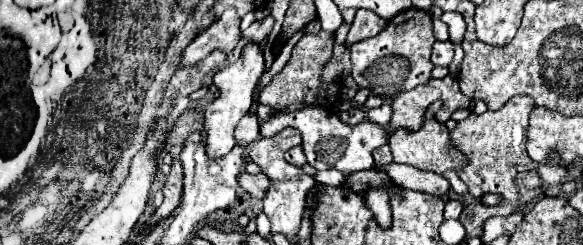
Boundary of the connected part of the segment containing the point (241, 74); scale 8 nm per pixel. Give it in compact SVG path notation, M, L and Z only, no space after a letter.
M248 42L240 54L240 60L236 60L234 64L222 68L220 72L216 72L212 76L214 86L218 88L218 98L208 104L206 112L204 112L204 128L208 130L208 144L206 144L206 154L210 158L218 158L222 154L228 154L232 150L232 146L236 144L234 140L234 128L240 122L240 118L250 110L252 104L252 90L258 82L258 78L264 74L266 70L266 60L264 54L260 52L260 44L256 42Z

